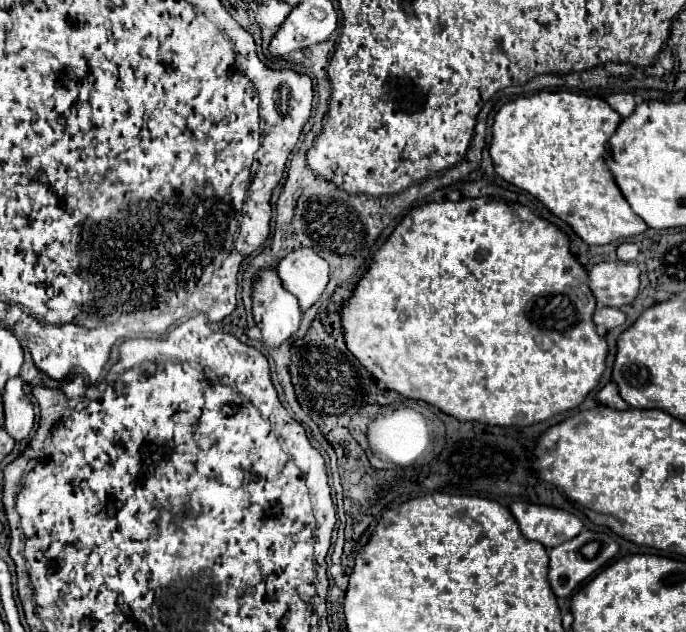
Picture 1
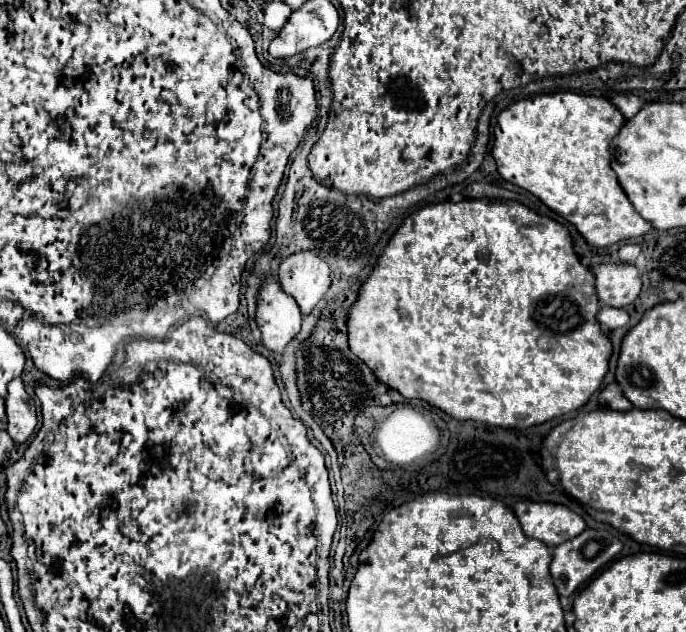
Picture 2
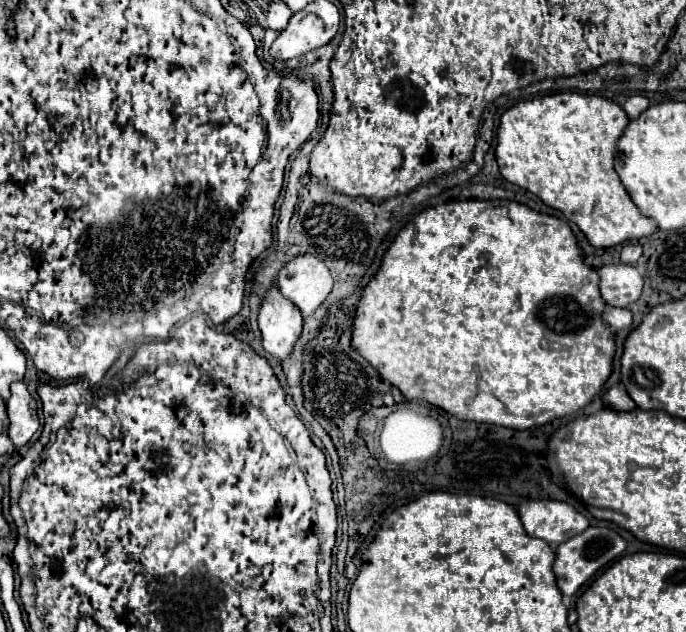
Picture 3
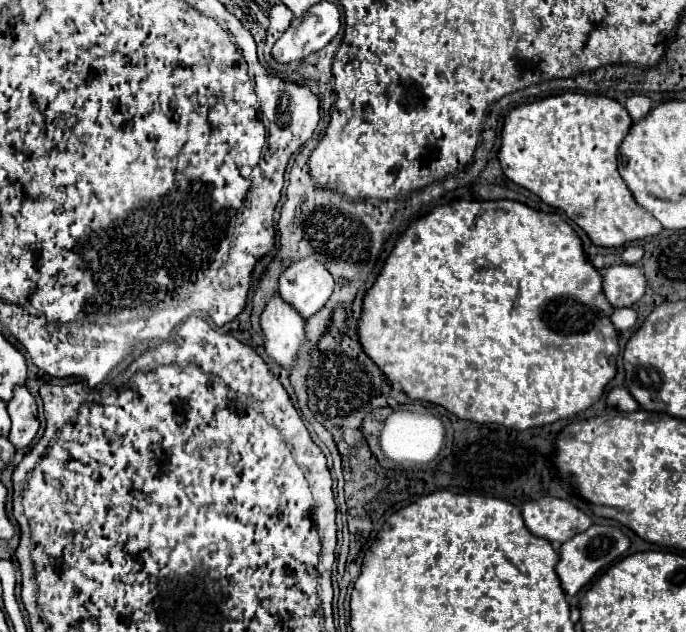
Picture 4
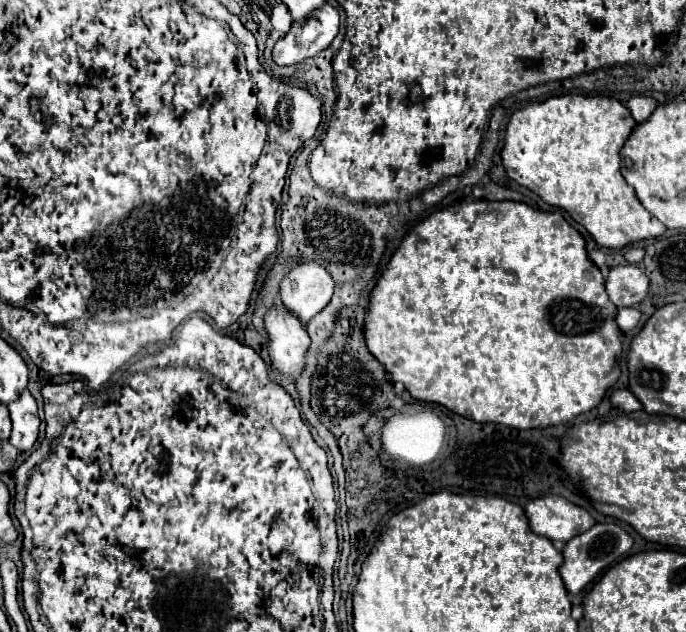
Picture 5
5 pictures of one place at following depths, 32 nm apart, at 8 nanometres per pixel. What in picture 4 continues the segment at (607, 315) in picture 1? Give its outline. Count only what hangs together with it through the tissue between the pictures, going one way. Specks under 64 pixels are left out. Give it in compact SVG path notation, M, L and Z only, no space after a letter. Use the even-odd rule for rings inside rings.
M616 308L610 320L616 326L616 330L630 330L638 320L638 312L634 308Z

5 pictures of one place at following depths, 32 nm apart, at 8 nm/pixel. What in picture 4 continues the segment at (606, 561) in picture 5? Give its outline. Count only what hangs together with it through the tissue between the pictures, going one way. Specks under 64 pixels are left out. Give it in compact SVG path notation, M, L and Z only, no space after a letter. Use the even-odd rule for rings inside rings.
M590 526L580 536L574 536L572 540L564 542L560 548L560 562L556 566L556 572L560 576L562 588L568 596L578 594L600 570L616 562L626 550L630 548L630 538L616 526Z

